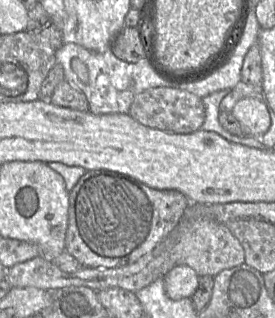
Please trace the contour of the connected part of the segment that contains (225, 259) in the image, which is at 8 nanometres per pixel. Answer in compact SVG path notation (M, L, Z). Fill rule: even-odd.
M209 219L182 220L174 230L169 258L176 265L187 265L201 277L215 277L219 272L245 263L245 252L238 239L223 224Z

